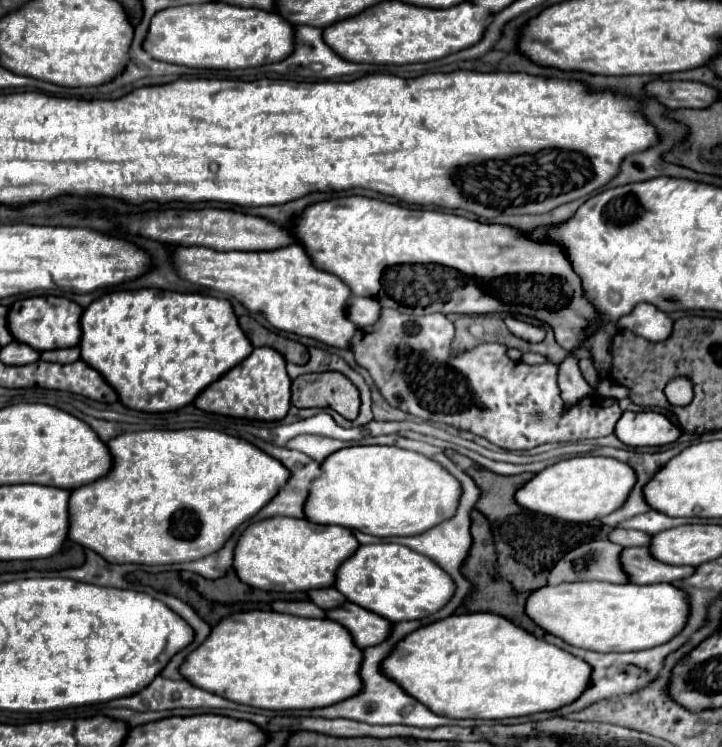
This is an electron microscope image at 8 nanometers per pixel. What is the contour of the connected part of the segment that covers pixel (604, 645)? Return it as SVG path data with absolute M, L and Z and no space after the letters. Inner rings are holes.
M571 582L557 584L557 586L543 586L539 590L535 590L525 604L525 612L527 616L541 626L543 630L547 630L549 634L565 640L571 646L577 648L587 648L587 650L595 650L595 652L633 652L633 650L645 650L645 648L653 648L659 644L665 644L667 640L671 640L687 622L687 600L683 600L683 592L679 592L679 588L671 586L671 584L653 584L653 585L636 585L636 584L612 584L608 582Z

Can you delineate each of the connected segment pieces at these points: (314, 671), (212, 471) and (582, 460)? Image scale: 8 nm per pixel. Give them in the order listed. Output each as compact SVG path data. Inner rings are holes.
M251 610L217 622L205 642L185 658L179 672L193 686L215 692L231 702L265 710L309 710L323 708L325 704L343 700L343 696L351 696L351 692L359 692L359 652L347 630L333 620Z
M147 430L125 432L107 442L113 458L111 470L69 496L69 540L97 552L109 564L164 565L191 562L217 552L233 530L249 520L287 480L287 470L279 460L271 460L249 442L211 430Z
M575 456L559 460L537 472L515 492L515 500L531 512L553 516L565 522L589 522L621 508L633 486L635 472L629 464L601 456Z

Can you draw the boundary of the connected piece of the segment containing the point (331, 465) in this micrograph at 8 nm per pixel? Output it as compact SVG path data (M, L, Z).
M349 446L329 454L321 462L321 474L309 488L303 512L307 520L317 524L339 524L371 536L391 538L425 532L439 524L439 520L447 520L447 516L455 512L455 504L459 504L459 482L451 474L443 472L435 460L397 446Z

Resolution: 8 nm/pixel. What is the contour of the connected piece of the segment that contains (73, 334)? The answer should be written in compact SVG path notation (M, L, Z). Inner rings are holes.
M29 296L13 302L13 306L9 308L9 328L19 342L39 352L69 348L69 346L77 346L81 340L81 322L79 322L81 314L83 308L63 296L47 296L47 298Z

